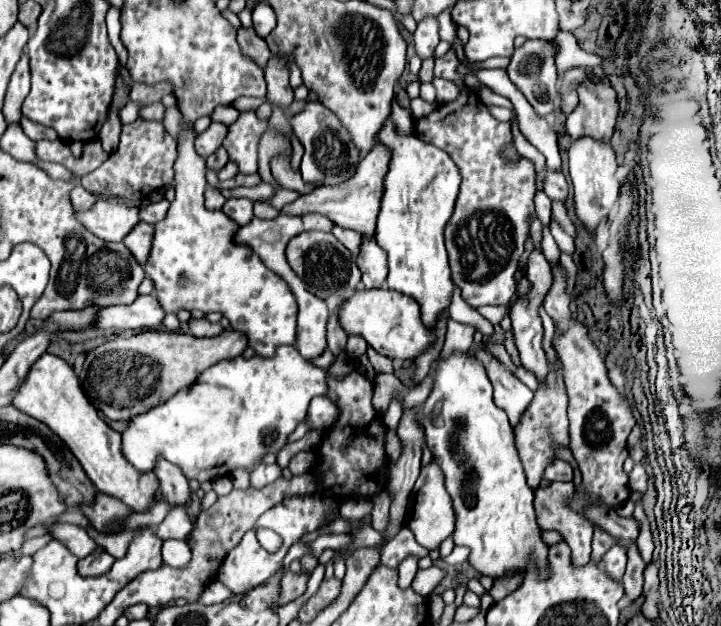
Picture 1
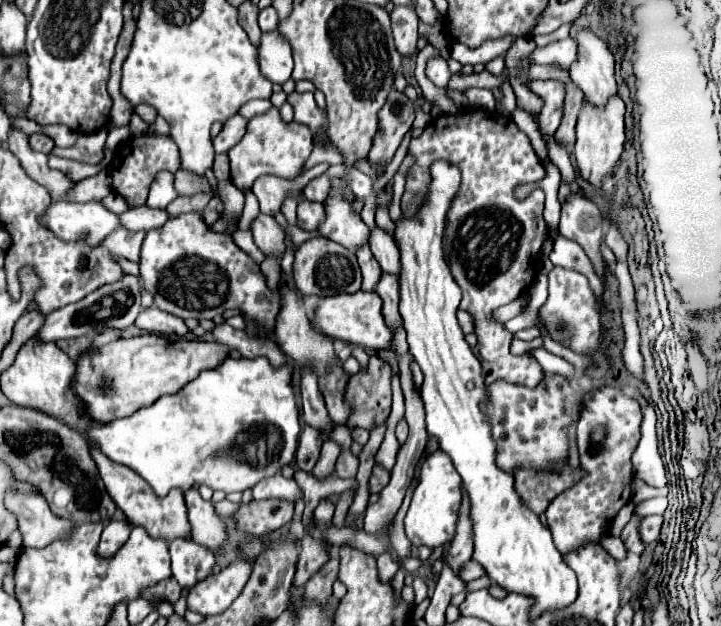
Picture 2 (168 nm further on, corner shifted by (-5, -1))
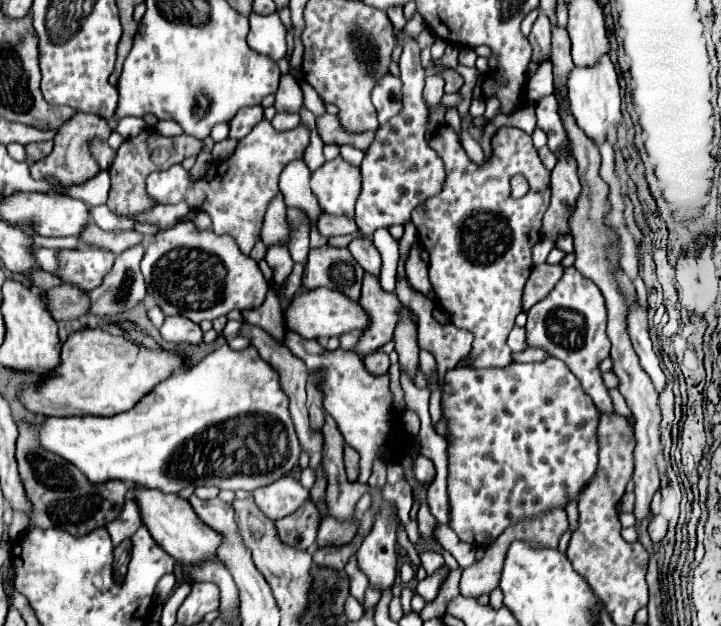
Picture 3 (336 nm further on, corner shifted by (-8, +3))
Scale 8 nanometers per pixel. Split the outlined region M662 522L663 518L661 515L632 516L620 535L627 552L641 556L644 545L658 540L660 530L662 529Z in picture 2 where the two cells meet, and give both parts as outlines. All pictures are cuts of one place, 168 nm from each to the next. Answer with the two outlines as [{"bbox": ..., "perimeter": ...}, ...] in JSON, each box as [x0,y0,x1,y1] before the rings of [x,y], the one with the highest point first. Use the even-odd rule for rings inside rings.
[{"bbox":[621,515,644,556],"perimeter":[[[634,515],[629,519],[628,523],[625,525],[621,532],[621,540],[625,544],[625,549],[631,554],[637,554],[641,556],[644,550],[644,544],[641,541],[640,534],[638,532],[638,526],[641,521],[640,515]]]},{"bbox":[638,515,663,545],"perimeter":[[[649,515],[641,517],[641,521],[638,526],[638,532],[641,537],[641,541],[644,545],[651,544],[658,540],[663,518],[661,515]]]}]

